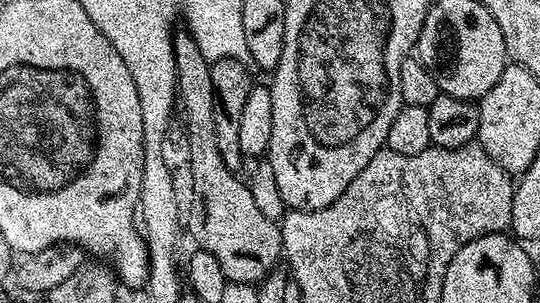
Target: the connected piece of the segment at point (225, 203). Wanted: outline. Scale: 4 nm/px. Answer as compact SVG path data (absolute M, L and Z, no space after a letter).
M181 30L173 37L173 53L175 54L175 70L177 71L177 95L179 108L185 111L185 126L183 132L187 136L190 160L187 167L189 180L193 183L193 204L191 202L191 219L189 234L192 243L200 251L211 254L219 261L226 281L231 284L260 285L278 267L283 256L281 246L281 225L278 221L265 217L259 211L255 198L251 198L251 190L244 179L237 177L238 173L223 162L219 154L219 145L215 135L215 100L211 90L210 61L199 50L195 38L188 31Z

